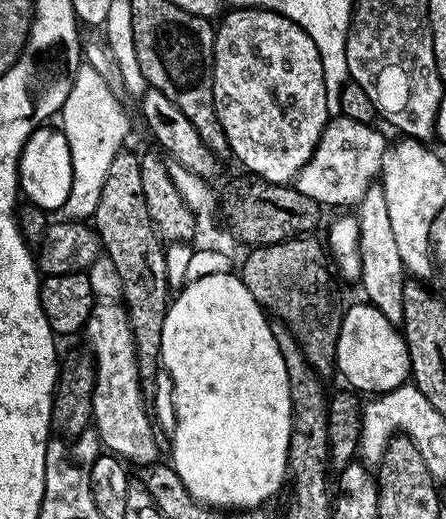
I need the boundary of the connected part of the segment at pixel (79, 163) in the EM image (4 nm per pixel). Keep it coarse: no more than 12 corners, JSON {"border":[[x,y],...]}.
{"border":[[90,70],[60,111],[72,185],[62,212],[95,217],[125,147],[123,103]]}

